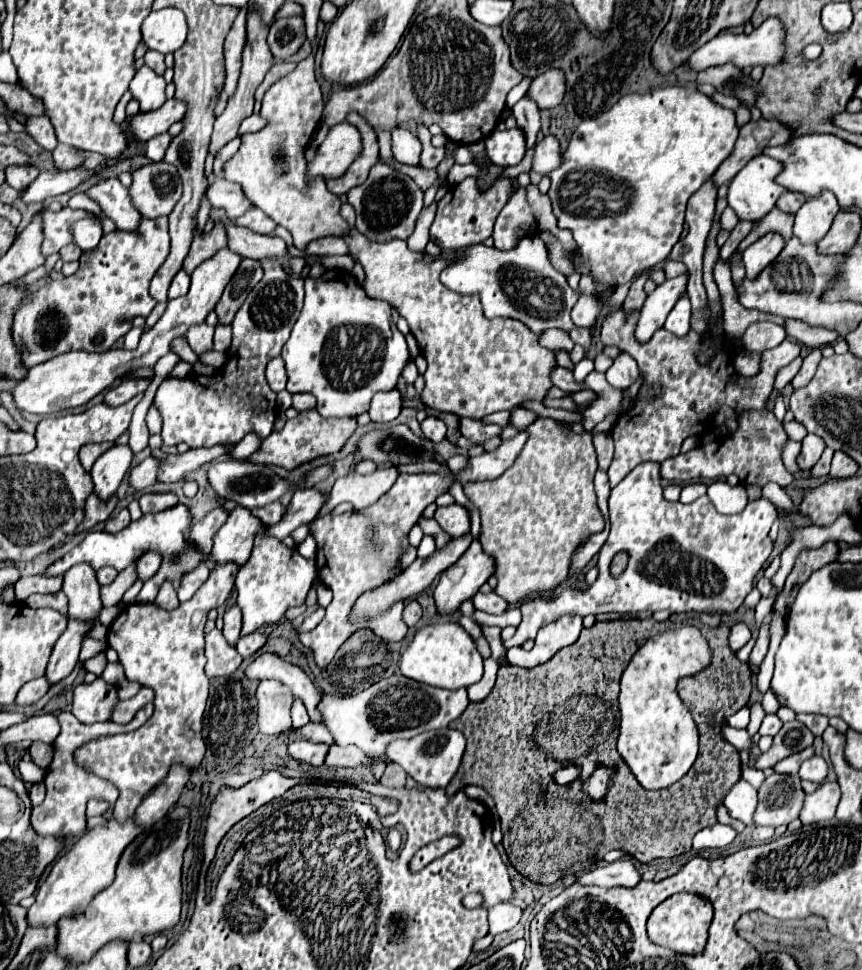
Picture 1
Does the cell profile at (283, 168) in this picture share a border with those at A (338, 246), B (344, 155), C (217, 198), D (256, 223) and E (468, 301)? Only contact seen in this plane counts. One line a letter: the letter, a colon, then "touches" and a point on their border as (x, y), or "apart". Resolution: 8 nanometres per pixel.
A: touches (322, 236)
B: touches (315, 176)
C: touches (241, 187)
D: touches (266, 214)
E: touches (344, 220)

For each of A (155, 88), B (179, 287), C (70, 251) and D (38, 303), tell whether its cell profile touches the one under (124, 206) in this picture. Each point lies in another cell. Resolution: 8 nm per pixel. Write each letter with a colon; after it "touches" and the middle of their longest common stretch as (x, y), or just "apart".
A: apart
B: apart
C: apart
D: touches (129, 230)

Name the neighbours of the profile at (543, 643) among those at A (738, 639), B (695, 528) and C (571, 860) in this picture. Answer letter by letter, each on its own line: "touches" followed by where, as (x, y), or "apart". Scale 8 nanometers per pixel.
A: apart
B: touches (563, 616)
C: touches (548, 659)

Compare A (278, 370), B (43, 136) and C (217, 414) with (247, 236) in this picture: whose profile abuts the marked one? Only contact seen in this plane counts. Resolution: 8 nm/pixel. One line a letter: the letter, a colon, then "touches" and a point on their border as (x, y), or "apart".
A: apart
B: apart
C: touches (270, 258)

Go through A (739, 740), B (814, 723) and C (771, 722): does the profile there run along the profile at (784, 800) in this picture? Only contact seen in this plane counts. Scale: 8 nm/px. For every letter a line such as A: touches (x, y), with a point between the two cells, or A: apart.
A: apart
B: apart
C: apart

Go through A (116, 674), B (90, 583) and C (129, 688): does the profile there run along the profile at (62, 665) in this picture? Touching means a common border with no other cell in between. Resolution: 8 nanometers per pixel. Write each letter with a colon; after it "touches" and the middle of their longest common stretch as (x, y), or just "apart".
A: apart
B: touches (79, 620)
C: apart

